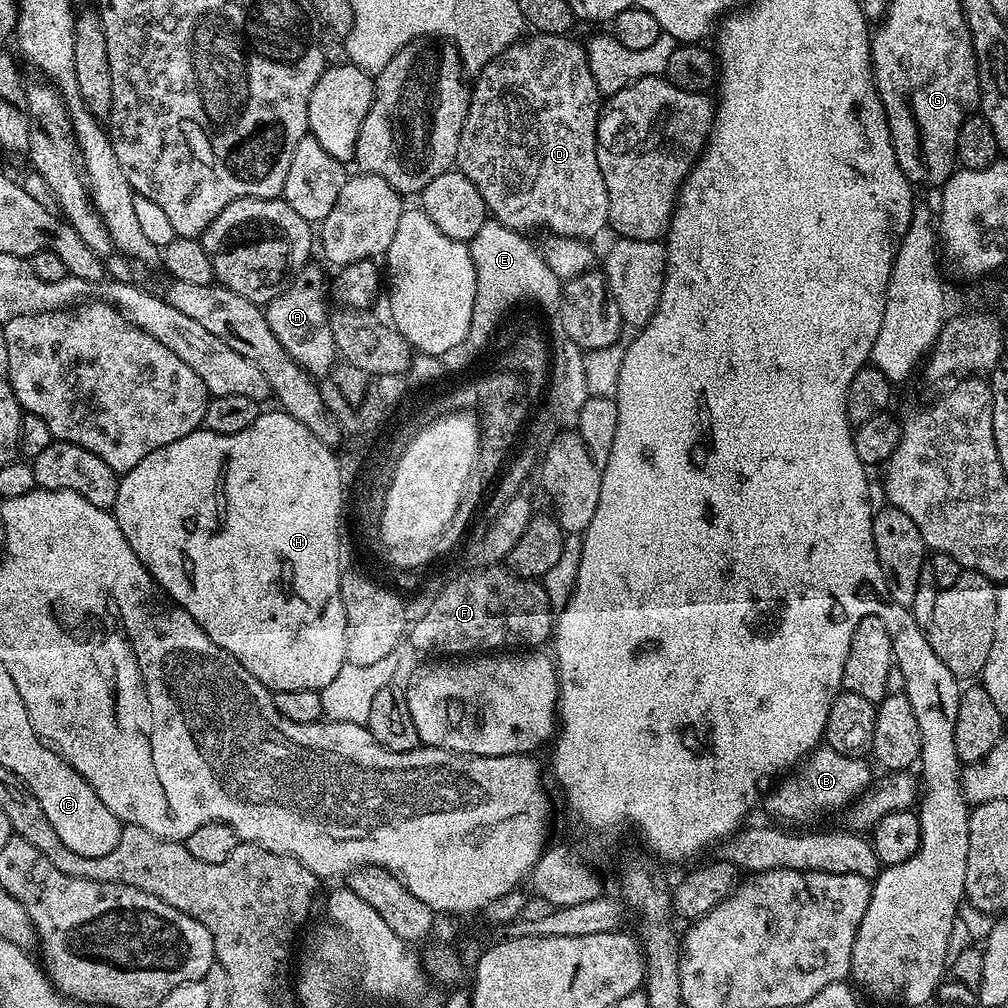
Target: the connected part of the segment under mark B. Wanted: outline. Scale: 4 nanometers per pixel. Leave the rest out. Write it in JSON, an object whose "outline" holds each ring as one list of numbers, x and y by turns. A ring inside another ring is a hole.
{"outline":[[817,746,800,760,795,771,788,774,793,776,785,775,785,780,765,800,763,797,762,808,764,804,770,815,781,816,784,820,808,820,819,812,840,808,844,803,847,805,873,783,873,765,866,761,859,756,838,754,838,750,827,746]]}

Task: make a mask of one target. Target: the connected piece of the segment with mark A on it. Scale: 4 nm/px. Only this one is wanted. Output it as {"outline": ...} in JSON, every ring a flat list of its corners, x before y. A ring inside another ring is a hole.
{"outline":[[309,262,302,266,302,270,296,272,295,278,273,300,268,301,264,308,264,317,278,342,294,358,300,366,310,373,313,378,323,378,337,363,338,353,332,322,330,319,330,307,324,301,326,298,326,282,324,286,324,272,315,262]]}

